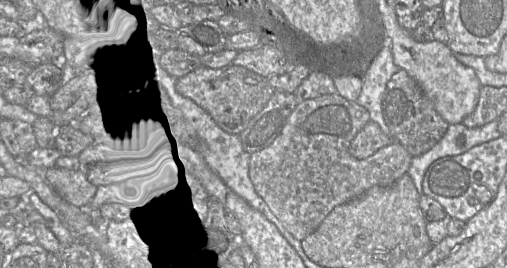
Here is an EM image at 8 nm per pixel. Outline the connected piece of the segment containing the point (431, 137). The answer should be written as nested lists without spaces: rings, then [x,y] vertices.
[[[400,69],[388,81],[383,96],[382,111],[393,139],[401,143],[413,157],[426,153],[436,145],[450,125],[436,111],[433,102],[404,69]]]

